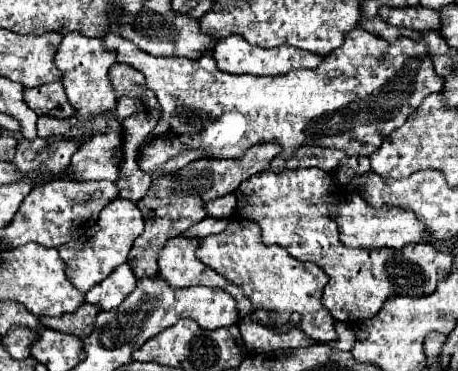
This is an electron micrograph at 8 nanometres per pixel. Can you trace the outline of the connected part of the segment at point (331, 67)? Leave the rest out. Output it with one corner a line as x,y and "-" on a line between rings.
360,28
348,34
340,50
324,56
318,68
300,68
284,76
236,76
222,72
216,66
212,54
204,54
198,60
156,58
120,36
106,34
104,40
108,42
108,50
114,50
118,54
118,62
128,62
132,68
140,70
146,76
148,88
154,90
162,106
160,120
152,130
152,140
140,146
138,154
138,166
152,176
152,182
168,176
166,172
162,172
162,166
170,158
186,150
200,150
206,154
206,158
238,160
254,144
276,142
282,146
282,152
270,160
270,164
264,168
266,172
284,172
288,158
292,158
292,154
304,144
338,148
348,156
370,156
380,148
382,140
392,130
406,122
408,114
412,114
412,110
416,110
428,94
442,90
440,76
432,70
432,62
428,62
424,42
400,38
400,42
388,44
380,42
380,38
372,38
372,34

